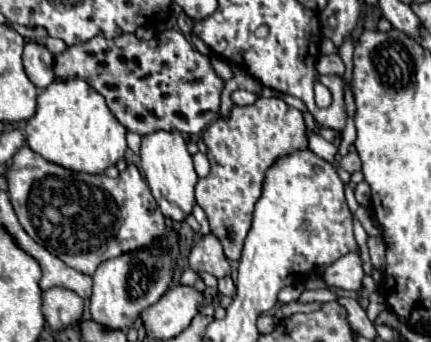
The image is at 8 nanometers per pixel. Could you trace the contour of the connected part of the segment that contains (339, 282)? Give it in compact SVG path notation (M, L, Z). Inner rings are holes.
M347 253L345 257L341 257L333 265L329 265L321 279L327 287L335 287L335 289L343 289L343 291L357 291L361 287L363 275L365 273L363 273L359 255Z

